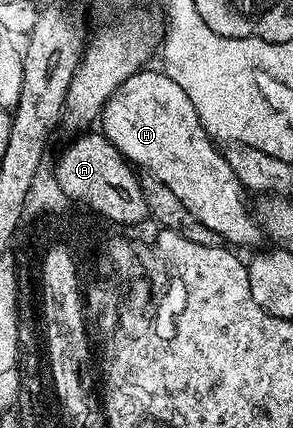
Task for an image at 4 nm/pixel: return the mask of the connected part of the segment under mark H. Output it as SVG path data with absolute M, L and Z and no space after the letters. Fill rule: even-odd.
M143 68L124 80L102 109L100 130L131 166L147 170L153 181L166 185L200 224L221 236L223 243L239 248L264 242L262 227L251 207L246 207L247 191L232 172L225 153L217 150L215 139L206 133L184 88L161 69Z

